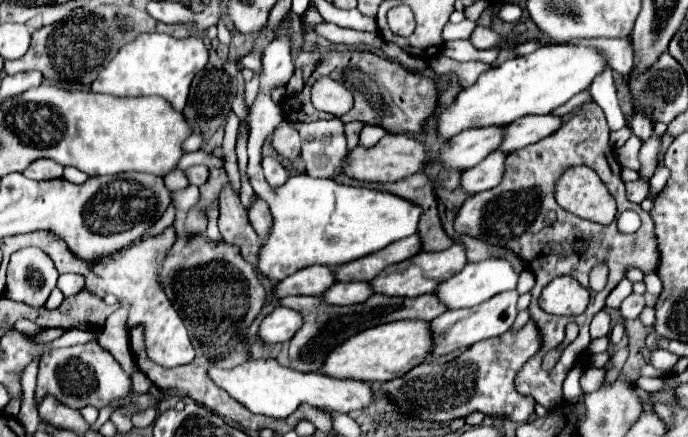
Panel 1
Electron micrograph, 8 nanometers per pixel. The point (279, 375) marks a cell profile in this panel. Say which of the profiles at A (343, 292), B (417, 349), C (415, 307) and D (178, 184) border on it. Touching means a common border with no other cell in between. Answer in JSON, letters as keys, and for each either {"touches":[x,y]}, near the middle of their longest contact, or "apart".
{"A":"apart","B":{"touches":[346,377]},"C":{"touches":[301,371]},"D":"apart"}

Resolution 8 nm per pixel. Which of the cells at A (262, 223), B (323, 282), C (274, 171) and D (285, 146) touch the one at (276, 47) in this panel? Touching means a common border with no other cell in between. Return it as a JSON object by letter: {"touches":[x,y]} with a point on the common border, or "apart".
{"A":{"touches":[271,215]},"B":{"touches":[304,268]},"C":{"touches":[266,179]},"D":{"touches":[275,128]}}

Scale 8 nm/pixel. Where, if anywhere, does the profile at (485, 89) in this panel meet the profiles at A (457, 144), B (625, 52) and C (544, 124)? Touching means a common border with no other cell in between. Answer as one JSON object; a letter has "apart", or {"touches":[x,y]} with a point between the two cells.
{"A":{"touches":[475,127]},"B":{"touches":[597,49]},"C":{"touches":[526,115]}}

